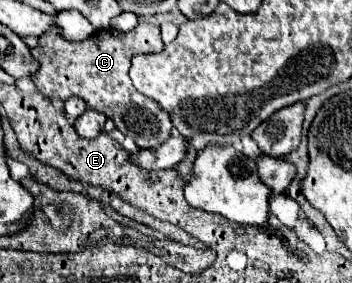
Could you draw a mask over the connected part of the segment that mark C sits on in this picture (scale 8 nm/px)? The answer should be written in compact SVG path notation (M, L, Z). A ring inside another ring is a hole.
M140 22L130 32L118 32L114 28L98 30L84 42L68 42L56 34L56 30L46 30L38 38L38 46L32 48L34 58L40 62L40 70L32 76L36 88L52 98L66 100L70 96L80 96L88 108L114 120L116 128L130 136L140 150L160 146L172 132L172 120L166 110L160 108L148 96L142 96L128 76L132 56L140 52L160 52L164 42L160 38L160 28L150 22Z

